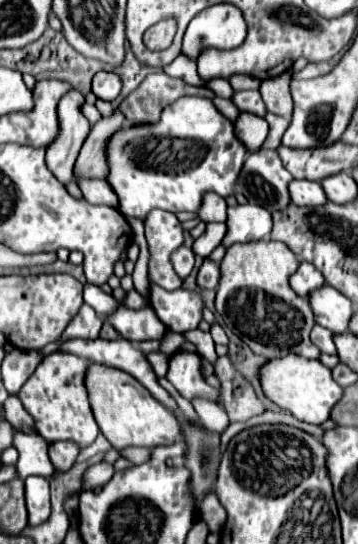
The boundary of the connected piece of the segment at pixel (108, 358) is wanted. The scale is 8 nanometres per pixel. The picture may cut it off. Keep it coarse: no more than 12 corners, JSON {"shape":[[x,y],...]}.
{"shape":[[69,340],[63,350],[135,376],[163,406],[179,410],[133,342]]}

